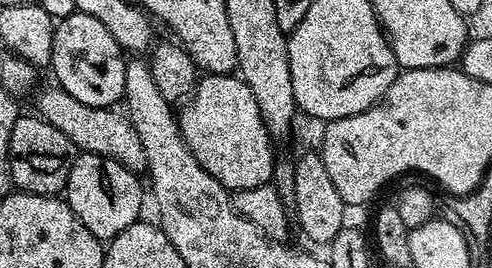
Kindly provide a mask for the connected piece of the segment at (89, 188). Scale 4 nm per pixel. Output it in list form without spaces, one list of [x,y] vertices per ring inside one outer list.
[[[81,153],[71,165],[63,198],[96,239],[108,241],[142,218],[141,183],[137,179],[138,172],[128,171],[119,161]]]

